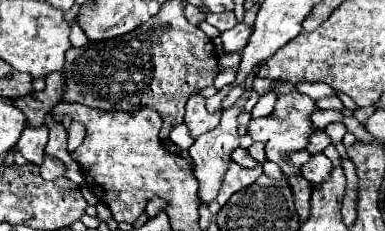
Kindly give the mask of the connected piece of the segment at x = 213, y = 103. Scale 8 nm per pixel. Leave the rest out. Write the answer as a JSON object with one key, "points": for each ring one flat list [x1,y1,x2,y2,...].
{"points":[[225,86,223,90,219,90,215,96,211,96,211,98,207,98,207,110,209,112,219,112,221,110,221,100,225,98,225,94,231,90,231,86]]}

